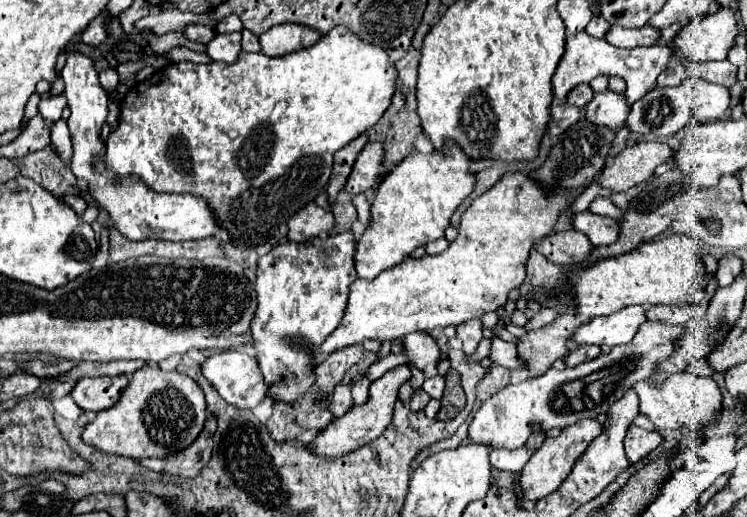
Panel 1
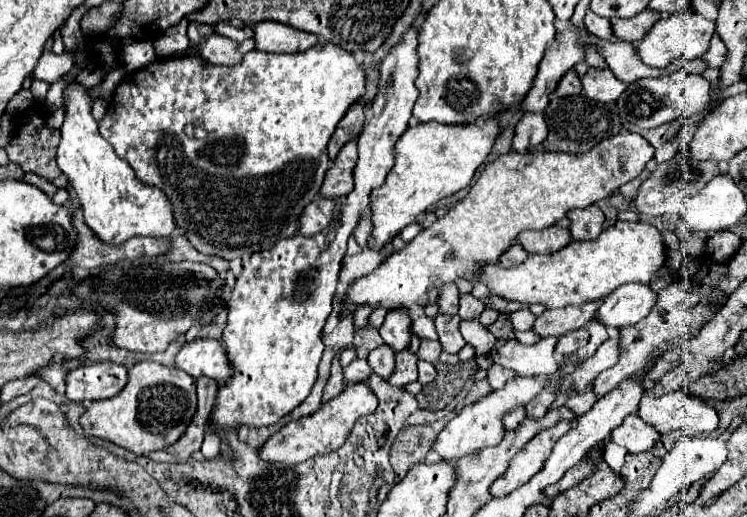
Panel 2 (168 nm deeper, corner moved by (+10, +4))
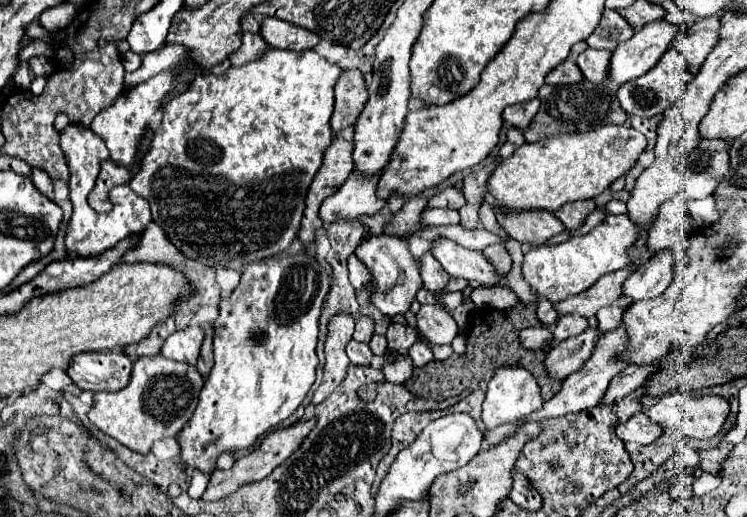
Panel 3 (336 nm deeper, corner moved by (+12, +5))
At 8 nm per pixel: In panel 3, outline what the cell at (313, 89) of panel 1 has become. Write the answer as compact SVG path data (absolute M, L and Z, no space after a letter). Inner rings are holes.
M272 48L268 50L264 56L260 56L258 60L252 60L240 68L234 68L230 66L224 74L220 76L214 76L210 72L206 74L198 74L192 82L192 86L184 92L184 94L178 94L174 98L170 98L166 102L164 108L162 102L166 100L168 92L172 92L174 88L174 78L176 74L172 70L164 70L160 74L156 74L154 78L146 80L144 84L140 84L138 88L132 88L132 90L124 90L116 102L102 110L90 124L92 132L96 136L100 136L112 156L114 162L120 162L120 164L126 164L126 166L132 166L134 158L136 158L136 150L138 150L138 144L140 140L144 138L146 134L146 128L152 128L154 130L154 138L152 138L152 144L148 148L148 152L144 154L142 162L140 162L140 172L136 176L132 176L130 180L130 188L140 194L142 198L148 200L150 204L150 210L152 210L152 220L164 230L164 234L170 238L170 242L186 256L186 258L192 258L192 260L198 260L202 264L208 264L212 268L232 268L232 270L238 270L238 268L244 268L246 264L254 264L254 262L260 262L264 258L270 258L270 256L276 256L280 254L284 248L290 246L290 242L296 238L296 232L300 228L300 220L302 220L302 214L304 214L304 198L306 198L306 192L308 192L308 186L312 184L312 178L316 174L316 170L320 168L320 160L322 160L322 154L324 150L328 148L328 144L332 142L332 130L330 130L330 116L332 116L332 110L334 110L334 84L336 84L336 78L342 74L342 70L336 66L336 64L330 64L326 58L322 58L320 54L316 54L314 50L302 50L302 52L294 52L294 50L278 50L278 48Z

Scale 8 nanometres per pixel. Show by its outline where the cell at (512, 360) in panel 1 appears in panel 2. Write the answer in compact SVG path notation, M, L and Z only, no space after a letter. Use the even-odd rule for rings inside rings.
M546 337L526 347L516 339L500 339L490 351L490 359L514 371L516 375L552 375L552 371L558 369L558 363L554 359L556 341L556 337Z

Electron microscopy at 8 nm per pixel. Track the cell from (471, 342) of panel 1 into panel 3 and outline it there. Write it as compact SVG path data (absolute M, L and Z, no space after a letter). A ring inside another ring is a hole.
M424 252L420 256L420 266L422 266L420 272L422 272L424 288L428 288L430 292L440 292L448 282L448 274L444 274L444 268L440 266L440 262L430 252Z

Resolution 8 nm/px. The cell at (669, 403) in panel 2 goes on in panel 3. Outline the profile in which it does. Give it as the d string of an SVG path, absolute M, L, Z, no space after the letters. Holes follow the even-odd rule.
M672 392L672 394L664 394L660 398L660 402L654 404L646 414L654 422L658 422L662 428L674 428L674 430L680 430L684 436L708 440L708 438L714 438L722 430L726 418L730 414L730 402L716 394L692 396L688 392Z

